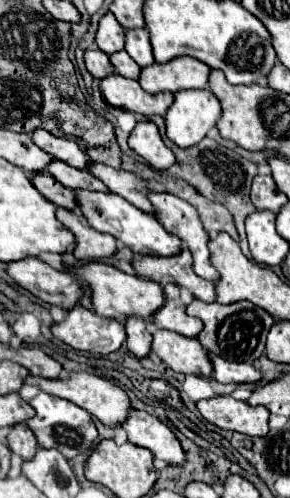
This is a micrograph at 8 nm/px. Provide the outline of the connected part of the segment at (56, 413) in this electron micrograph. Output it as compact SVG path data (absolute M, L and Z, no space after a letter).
M47 392L37 394L31 400L31 406L35 408L35 416L31 420L27 420L27 426L33 430L41 448L55 448L69 460L69 458L75 458L77 454L87 452L93 446L93 442L97 438L97 428L91 420L91 414L87 410L83 410L81 406L77 406L69 400L51 396Z

